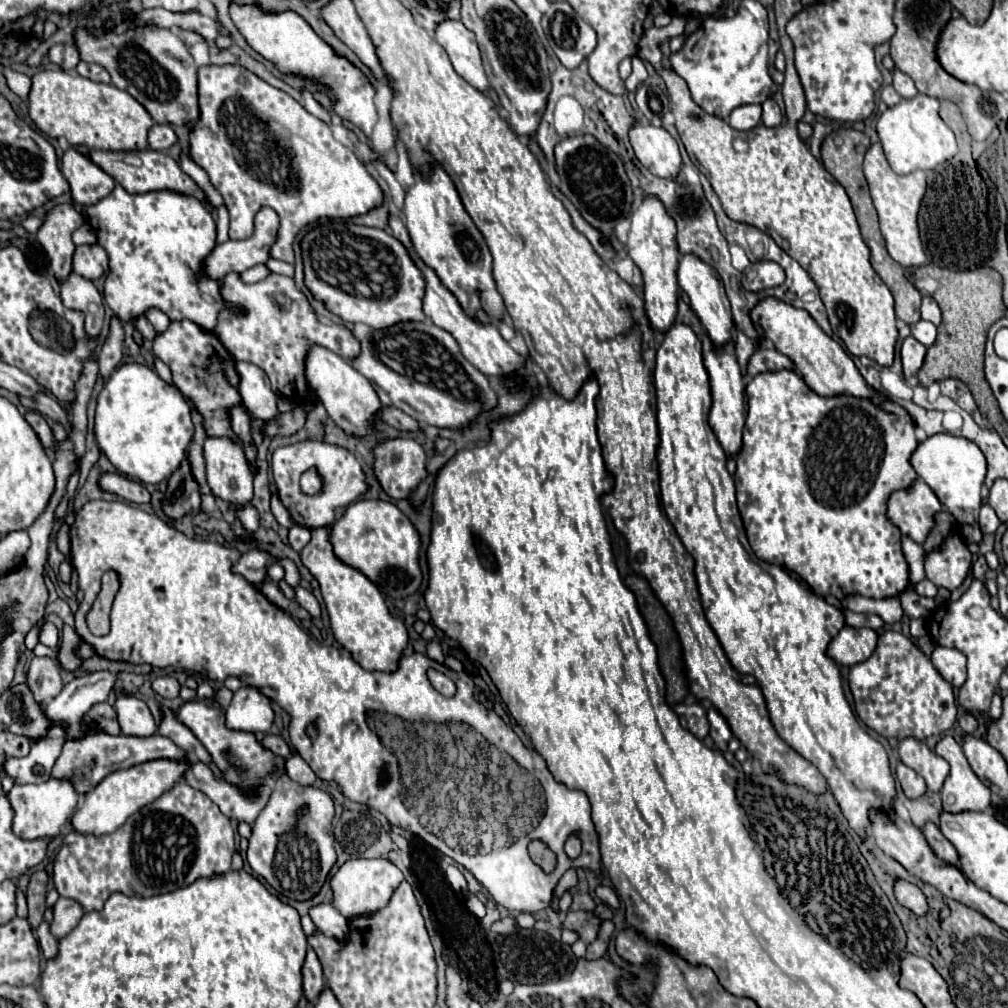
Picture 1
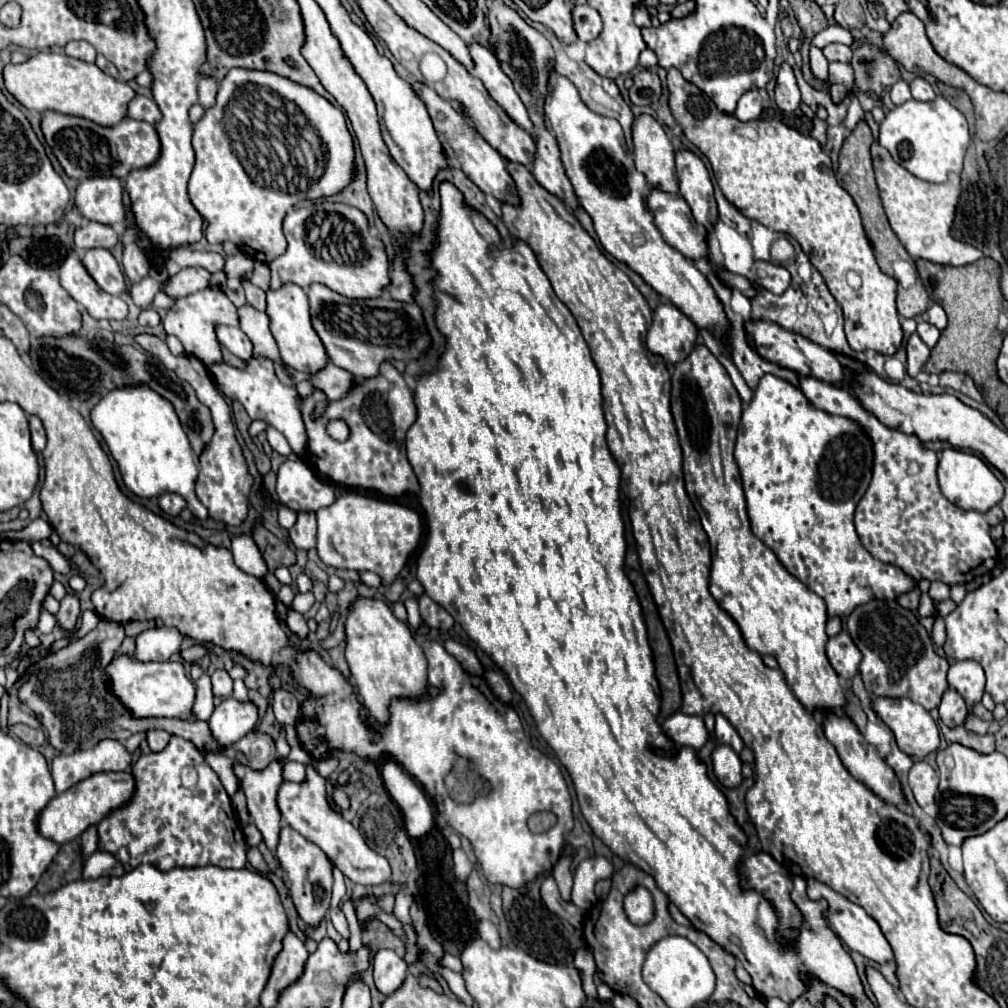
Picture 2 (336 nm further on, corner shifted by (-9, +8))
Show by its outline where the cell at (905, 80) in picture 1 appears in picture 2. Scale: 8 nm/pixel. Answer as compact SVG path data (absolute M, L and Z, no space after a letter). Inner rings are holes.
M915 78L911 84L911 94L915 100L921 100L921 102L927 102L927 100L933 100L935 98L935 92L931 88L931 84L923 78Z

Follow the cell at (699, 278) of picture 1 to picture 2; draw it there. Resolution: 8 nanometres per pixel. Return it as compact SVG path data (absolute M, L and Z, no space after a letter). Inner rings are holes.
M651 190L649 208L659 232L663 234L665 242L669 242L669 246L693 262L709 256L705 228L695 222L687 202L681 196Z

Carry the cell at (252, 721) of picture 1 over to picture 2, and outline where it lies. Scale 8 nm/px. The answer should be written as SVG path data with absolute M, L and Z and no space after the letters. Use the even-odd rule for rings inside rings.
M235 698L223 700L209 718L211 732L223 746L241 740L245 734L255 730L257 722L257 706L253 702L237 702Z

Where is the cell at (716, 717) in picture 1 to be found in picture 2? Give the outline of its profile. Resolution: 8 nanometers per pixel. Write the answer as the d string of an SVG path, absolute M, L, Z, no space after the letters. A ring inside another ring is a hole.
M715 714L715 736L717 736L717 742L729 744L735 752L741 752L743 740L723 714Z

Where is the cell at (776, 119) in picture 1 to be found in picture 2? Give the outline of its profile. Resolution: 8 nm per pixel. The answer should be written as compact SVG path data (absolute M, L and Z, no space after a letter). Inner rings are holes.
M783 62L779 76L777 76L777 86L775 86L775 102L783 112L793 112L797 110L801 96L799 96L799 88L793 76L793 68Z

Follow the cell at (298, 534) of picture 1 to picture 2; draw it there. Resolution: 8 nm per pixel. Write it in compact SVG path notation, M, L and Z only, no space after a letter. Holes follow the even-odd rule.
M299 512L295 526L289 530L289 536L295 548L303 548L303 550L315 548L315 538L317 538L315 512Z

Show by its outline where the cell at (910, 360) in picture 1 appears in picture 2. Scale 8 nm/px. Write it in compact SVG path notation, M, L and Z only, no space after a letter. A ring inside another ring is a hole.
M911 334L911 338L907 340L907 372L909 372L909 376L919 374L919 370L929 360L929 352L931 350L927 348L927 344L917 334Z

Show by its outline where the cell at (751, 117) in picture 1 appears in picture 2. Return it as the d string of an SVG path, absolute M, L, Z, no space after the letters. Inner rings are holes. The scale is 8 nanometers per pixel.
M749 90L739 98L735 116L741 122L749 122L749 120L757 120L761 116L761 112L763 112L763 104L761 104L759 92L757 90Z

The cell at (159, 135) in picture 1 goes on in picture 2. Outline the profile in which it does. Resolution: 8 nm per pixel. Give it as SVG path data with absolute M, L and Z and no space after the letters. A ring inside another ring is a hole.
M135 96L133 102L129 104L127 116L133 120L143 120L149 124L157 124L157 118L161 118L161 110L157 110L157 104L151 98L145 96Z

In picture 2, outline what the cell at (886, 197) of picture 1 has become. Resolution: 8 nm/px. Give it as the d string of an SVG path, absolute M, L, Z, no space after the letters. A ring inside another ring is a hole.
M873 142L871 156L873 156L873 168L875 168L881 202L887 212L889 224L911 258L915 258L915 260L923 258L923 260L929 260L935 264L963 266L963 264L971 264L983 256L977 248L957 242L949 234L953 216L955 216L957 198L961 192L957 174L949 174L947 182L943 182L943 184L931 184L931 182L919 180L917 176L907 172L903 166L893 162L891 154L879 142Z

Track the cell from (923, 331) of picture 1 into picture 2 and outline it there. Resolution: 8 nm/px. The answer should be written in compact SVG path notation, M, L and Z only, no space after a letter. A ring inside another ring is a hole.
M917 320L917 334L921 336L921 340L923 340L929 348L933 348L933 346L937 344L941 332L939 332L935 326L929 326L929 322L925 322L925 320Z

